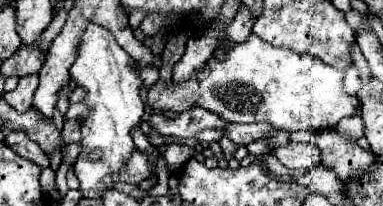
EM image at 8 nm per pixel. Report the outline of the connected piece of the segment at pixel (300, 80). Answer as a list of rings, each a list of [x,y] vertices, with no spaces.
[[[254,33],[244,43],[228,45],[224,53],[224,59],[216,59],[214,53],[204,69],[196,71],[188,81],[164,83],[158,79],[148,89],[148,105],[172,111],[204,107],[228,123],[266,121],[284,131],[318,131],[320,127],[336,125],[360,109],[356,97],[344,95],[338,71],[314,55],[274,47]]]

